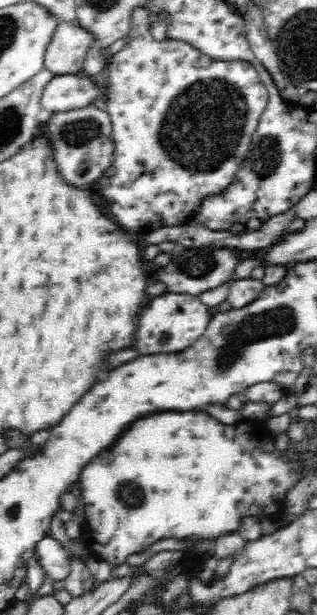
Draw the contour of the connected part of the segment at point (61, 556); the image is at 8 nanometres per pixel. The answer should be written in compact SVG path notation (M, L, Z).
M46 537L36 545L34 556L47 572L48 581L64 580L71 572L72 557L60 541Z

